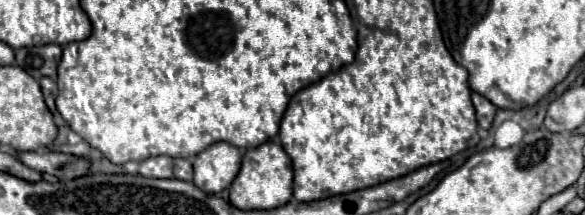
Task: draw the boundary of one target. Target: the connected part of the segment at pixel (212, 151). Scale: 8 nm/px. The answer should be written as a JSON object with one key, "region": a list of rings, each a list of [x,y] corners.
{"region":[[[214,143],[194,159],[194,185],[204,193],[220,193],[238,175],[242,153],[230,143]]]}

